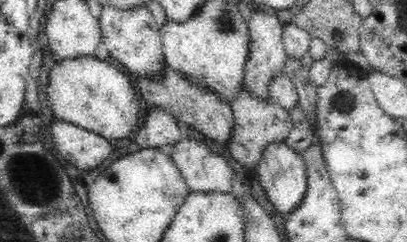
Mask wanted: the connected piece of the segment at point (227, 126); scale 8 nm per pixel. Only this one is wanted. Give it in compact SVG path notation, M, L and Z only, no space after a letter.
M166 65L165 78L161 78L161 82L151 82L146 78L136 78L135 81L149 108L166 112L177 122L183 122L189 130L197 132L198 138L209 140L209 142L217 144L219 148L227 150L233 130L235 130L235 117L233 117L230 105L227 102L221 102L216 96L206 92L204 88L198 88L180 76L181 74L175 74Z

